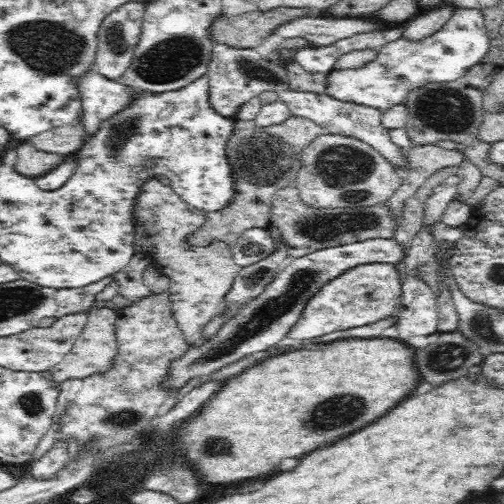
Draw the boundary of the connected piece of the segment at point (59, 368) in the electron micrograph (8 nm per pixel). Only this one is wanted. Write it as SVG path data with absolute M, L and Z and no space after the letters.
M100 308L92 310L87 318L86 326L81 332L81 335L75 340L70 352L67 352L59 363L56 363L52 368L54 381L60 384L66 379L75 379L78 377L88 376L90 373L101 373L109 369L111 358L117 353L115 348L115 320L117 312L110 308Z

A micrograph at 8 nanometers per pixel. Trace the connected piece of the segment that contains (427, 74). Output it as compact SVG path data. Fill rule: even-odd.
M457 9L452 18L430 36L418 40L400 37L385 44L377 51L374 60L359 67L330 69L325 94L340 102L360 104L383 113L398 104L405 104L411 90L422 88L430 81L449 83L464 76L471 66L482 61L490 48L489 41L481 10Z

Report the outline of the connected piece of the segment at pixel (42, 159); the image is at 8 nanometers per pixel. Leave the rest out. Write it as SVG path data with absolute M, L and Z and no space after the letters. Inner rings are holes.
M29 142L20 143L20 146L15 148L15 153L15 170L22 173L23 176L32 178L40 177L54 170L62 160L62 156L56 156L51 152L40 152L32 148Z

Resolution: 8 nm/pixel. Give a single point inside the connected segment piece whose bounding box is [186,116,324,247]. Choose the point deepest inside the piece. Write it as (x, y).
(265, 160)

